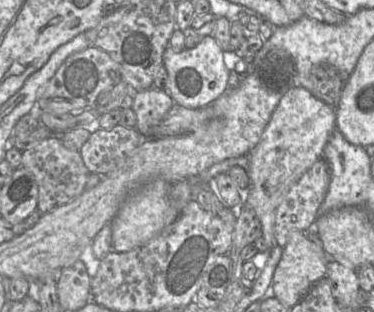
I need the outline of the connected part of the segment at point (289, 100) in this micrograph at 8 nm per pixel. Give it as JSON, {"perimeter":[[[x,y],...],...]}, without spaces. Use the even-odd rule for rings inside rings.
{"perimeter":[[[292,86],[282,95],[257,145],[250,150],[249,187],[246,201],[254,208],[262,226],[268,252],[276,246],[276,210],[290,188],[322,158],[324,147],[336,129],[336,109],[314,97],[301,86]]]}

